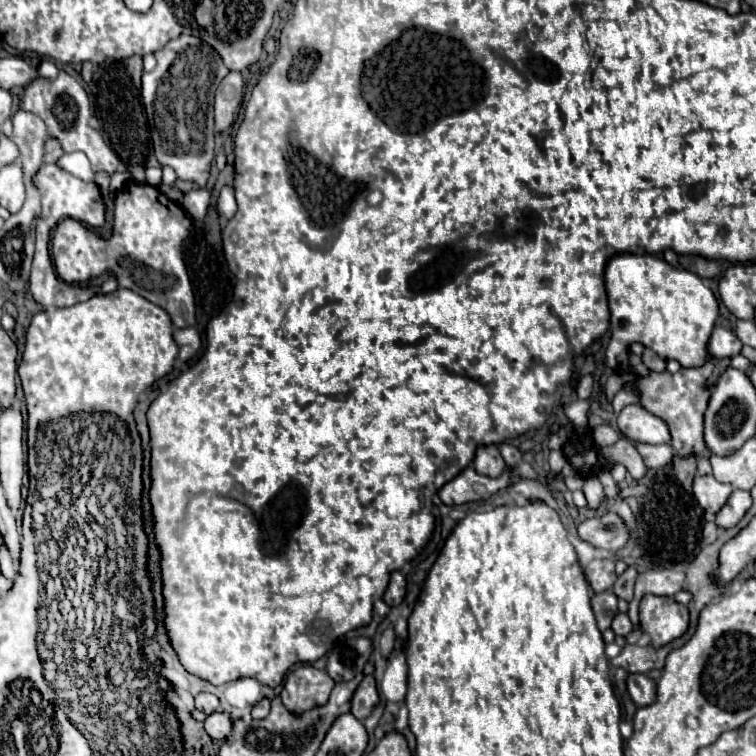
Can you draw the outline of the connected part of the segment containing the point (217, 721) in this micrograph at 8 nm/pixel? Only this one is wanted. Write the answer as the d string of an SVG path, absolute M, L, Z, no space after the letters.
M215 712L207 716L205 730L213 740L225 740L231 734L231 720L223 712Z

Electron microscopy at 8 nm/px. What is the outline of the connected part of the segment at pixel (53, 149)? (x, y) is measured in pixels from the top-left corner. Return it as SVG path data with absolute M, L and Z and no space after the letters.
M47 136L47 140L45 140L45 156L43 156L43 162L57 162L61 156L63 156L63 150L61 150L59 140Z

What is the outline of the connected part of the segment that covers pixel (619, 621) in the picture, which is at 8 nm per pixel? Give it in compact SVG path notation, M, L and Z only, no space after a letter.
M619 612L619 614L613 618L611 628L613 628L613 632L615 632L615 634L619 634L619 636L627 636L627 634L633 630L633 624L631 624L631 620L629 620L629 616L627 616L627 614Z

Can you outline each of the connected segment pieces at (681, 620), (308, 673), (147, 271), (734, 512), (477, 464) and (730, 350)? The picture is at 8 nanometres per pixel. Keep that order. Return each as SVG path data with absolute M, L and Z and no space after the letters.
M645 594L639 602L641 630L651 638L653 648L661 648L683 636L689 628L689 610L685 604L667 596Z
M301 666L293 670L283 686L281 700L293 712L305 712L317 704L325 704L335 682L325 670Z
M129 184L125 190L117 192L111 240L103 240L99 232L73 218L65 218L55 228L51 256L61 280L81 284L111 272L119 278L121 288L129 288L165 308L175 328L187 328L195 322L193 290L181 258L181 244L189 234L189 226L191 220L187 212L157 188L149 184Z
M735 490L735 492L729 496L725 508L721 508L721 512L717 514L715 524L717 524L719 528L733 528L733 526L745 516L745 512L747 512L749 508L751 508L751 496L749 496L749 492L745 492L745 490Z
M481 446L481 448L477 448L473 468L479 474L489 476L489 478L501 476L503 470L505 470L505 462L503 462L503 458L499 454L499 448L497 446Z
M717 326L713 330L711 342L709 342L709 352L715 358L737 356L741 352L741 348L743 348L743 344L741 344L741 340L737 338L737 334L733 330L727 330L727 328L721 328L721 326Z

